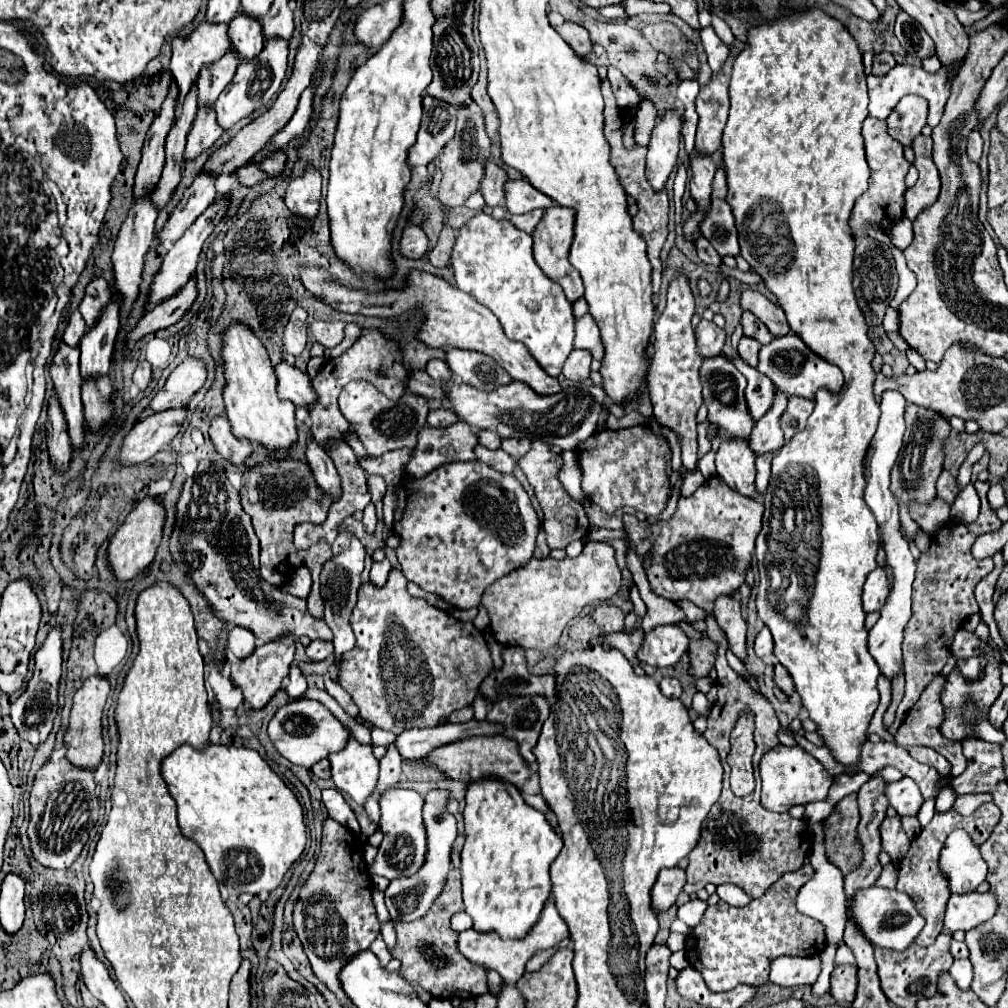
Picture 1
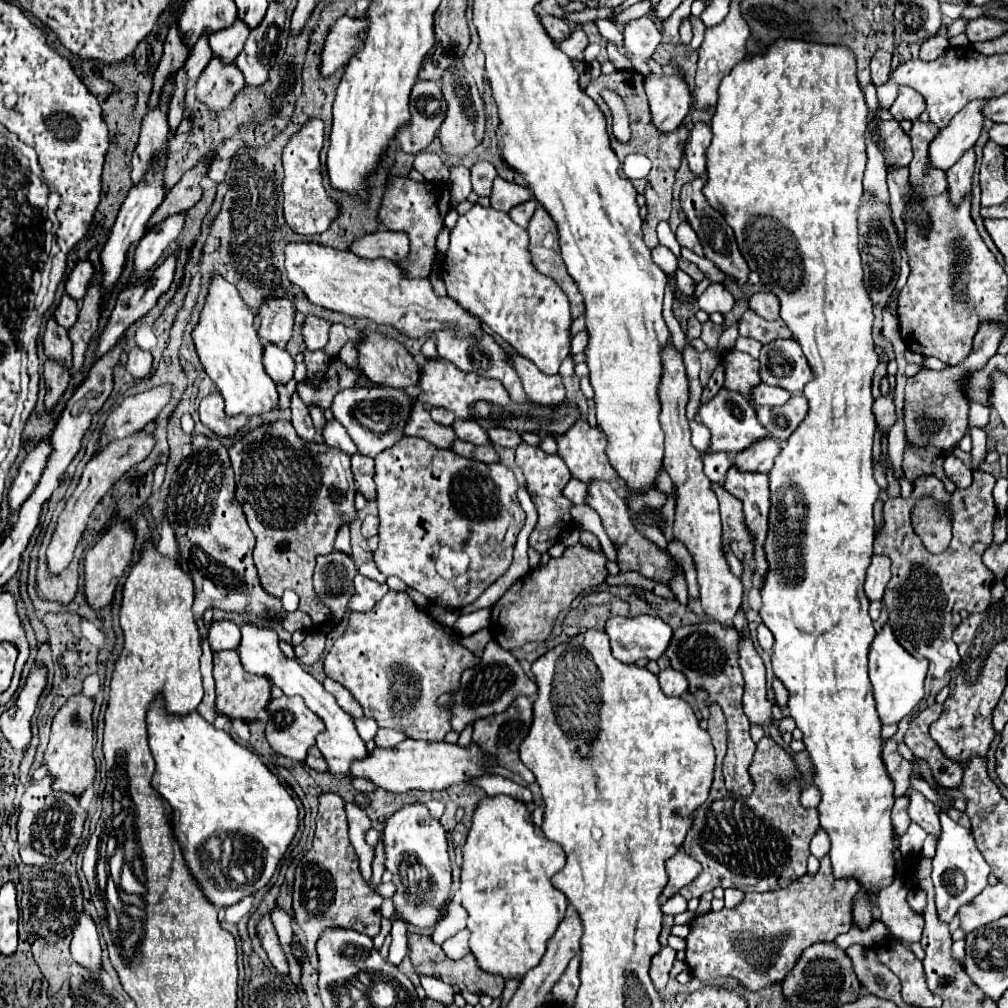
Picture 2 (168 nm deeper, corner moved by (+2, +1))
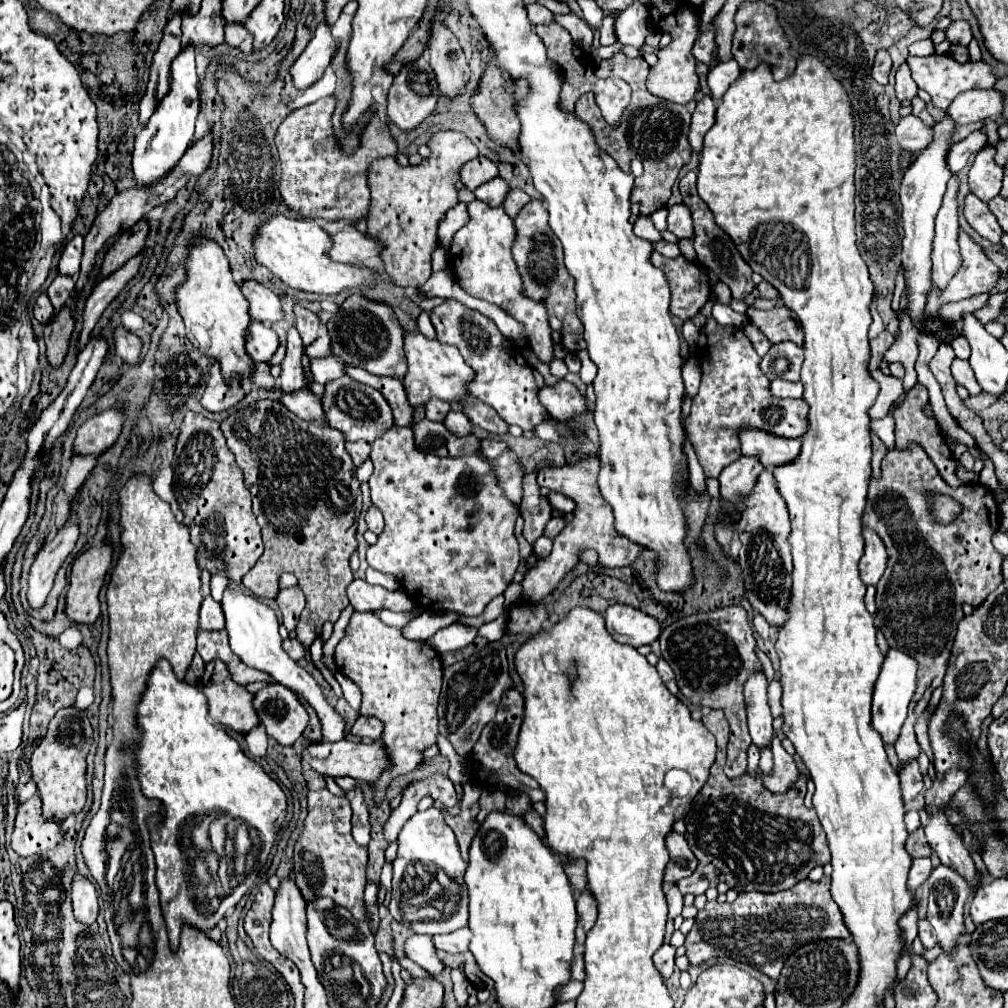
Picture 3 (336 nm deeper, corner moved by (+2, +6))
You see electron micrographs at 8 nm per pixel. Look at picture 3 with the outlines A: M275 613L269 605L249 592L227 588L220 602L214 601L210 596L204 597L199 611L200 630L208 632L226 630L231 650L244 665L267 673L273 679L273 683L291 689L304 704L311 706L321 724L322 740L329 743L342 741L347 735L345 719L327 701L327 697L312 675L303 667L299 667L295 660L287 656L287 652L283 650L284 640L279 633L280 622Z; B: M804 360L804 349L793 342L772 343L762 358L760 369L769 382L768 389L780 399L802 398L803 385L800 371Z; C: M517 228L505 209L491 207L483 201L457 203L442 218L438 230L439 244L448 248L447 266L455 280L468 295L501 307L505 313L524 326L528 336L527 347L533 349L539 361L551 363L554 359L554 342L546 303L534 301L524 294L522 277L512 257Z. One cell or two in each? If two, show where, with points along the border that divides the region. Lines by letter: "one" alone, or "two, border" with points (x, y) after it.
A: two, border (220, 602), (223, 616), (225, 629)
B: two, border (769, 382), (774, 378), (799, 382)
C: two, border (467, 204), (468, 218), (466, 223), (454, 233), (448, 248)

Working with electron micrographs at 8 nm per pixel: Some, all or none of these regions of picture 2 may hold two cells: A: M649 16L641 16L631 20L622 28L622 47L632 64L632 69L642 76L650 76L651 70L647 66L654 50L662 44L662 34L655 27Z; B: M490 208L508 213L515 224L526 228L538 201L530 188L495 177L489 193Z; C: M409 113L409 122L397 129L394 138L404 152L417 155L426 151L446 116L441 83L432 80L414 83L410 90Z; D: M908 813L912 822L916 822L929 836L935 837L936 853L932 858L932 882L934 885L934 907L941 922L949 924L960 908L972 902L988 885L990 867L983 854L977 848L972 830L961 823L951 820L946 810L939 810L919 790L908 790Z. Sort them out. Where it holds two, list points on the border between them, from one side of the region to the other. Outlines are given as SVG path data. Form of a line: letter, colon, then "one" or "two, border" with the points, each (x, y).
A: one
B: two, border (533, 196), (513, 205), (508, 212)
C: one
D: two, border (939, 810), (937, 813), (941, 830), (937, 842)

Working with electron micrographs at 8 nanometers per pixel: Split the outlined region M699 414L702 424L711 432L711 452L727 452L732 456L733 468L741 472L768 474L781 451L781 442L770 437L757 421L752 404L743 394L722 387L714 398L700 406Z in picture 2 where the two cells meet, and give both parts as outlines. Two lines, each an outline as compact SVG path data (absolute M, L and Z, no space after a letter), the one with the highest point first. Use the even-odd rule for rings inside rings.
M722 387L714 398L703 403L699 410L702 424L711 432L710 451L727 452L734 456L738 452L748 450L749 446L770 437L769 432L757 421L752 404L740 392L726 390Z
M765 437L749 446L748 450L732 456L733 468L745 473L768 474L779 451L781 451L781 442L772 437Z

